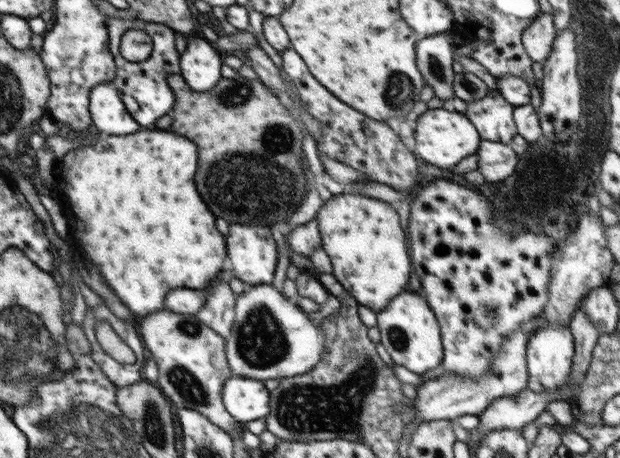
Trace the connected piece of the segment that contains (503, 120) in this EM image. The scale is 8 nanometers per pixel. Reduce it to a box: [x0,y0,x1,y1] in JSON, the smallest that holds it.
[465,91,518,144]

